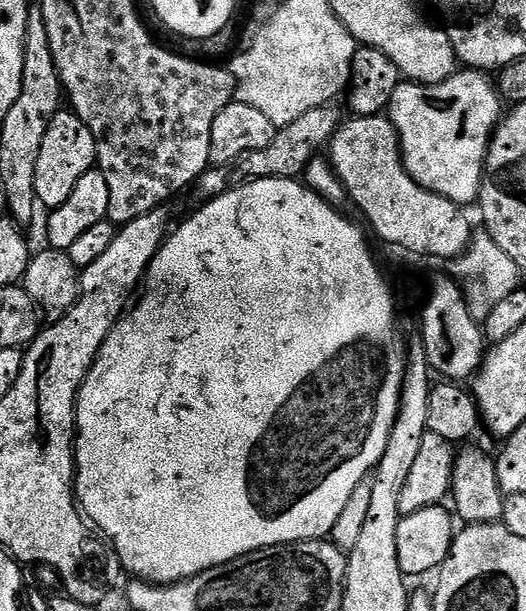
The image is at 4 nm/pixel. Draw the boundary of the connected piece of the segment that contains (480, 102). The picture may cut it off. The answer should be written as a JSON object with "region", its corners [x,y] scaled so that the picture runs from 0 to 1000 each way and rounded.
{"region":[[[886,110],[863,118],[852,129],[819,139],[766,131],[753,149],[745,149],[738,180],[741,198],[753,208],[764,236],[764,265],[772,268],[776,286],[783,286],[798,306],[829,319],[844,319],[844,326],[880,339],[899,337],[907,331],[932,227],[958,190],[958,167],[947,155],[941,134],[924,126],[930,124],[922,118]]]}

